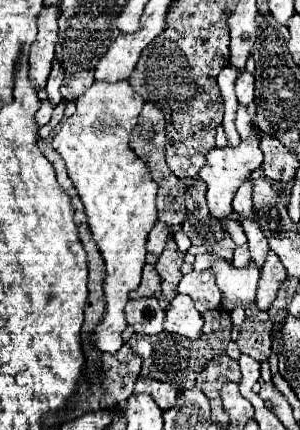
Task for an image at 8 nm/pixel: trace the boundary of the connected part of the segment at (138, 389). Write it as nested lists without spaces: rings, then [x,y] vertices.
[[[139,377],[135,381],[135,391],[133,393],[147,393],[153,397],[153,401],[163,409],[171,409],[175,407],[175,401],[177,401],[177,389],[173,385],[167,385],[167,383],[159,383],[155,379],[145,379],[145,377]]]

